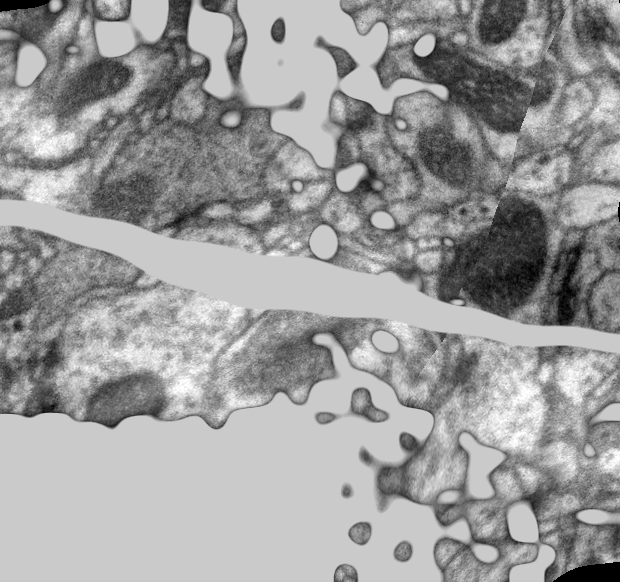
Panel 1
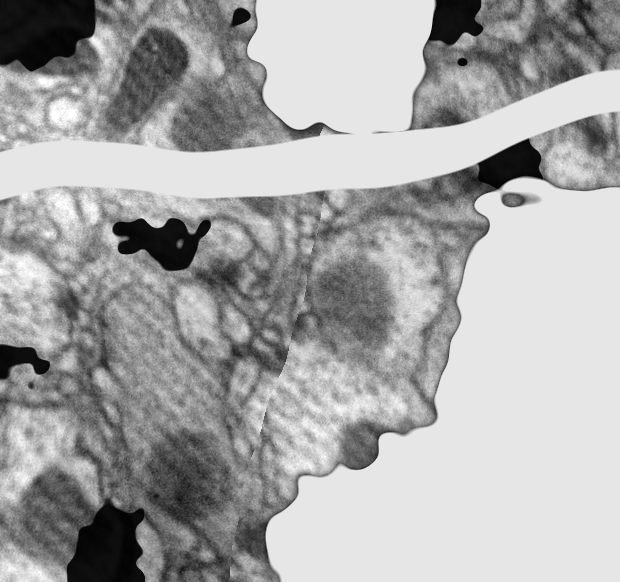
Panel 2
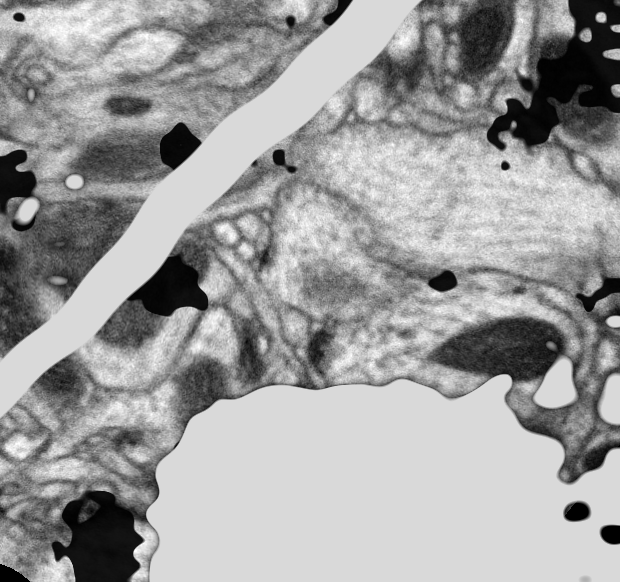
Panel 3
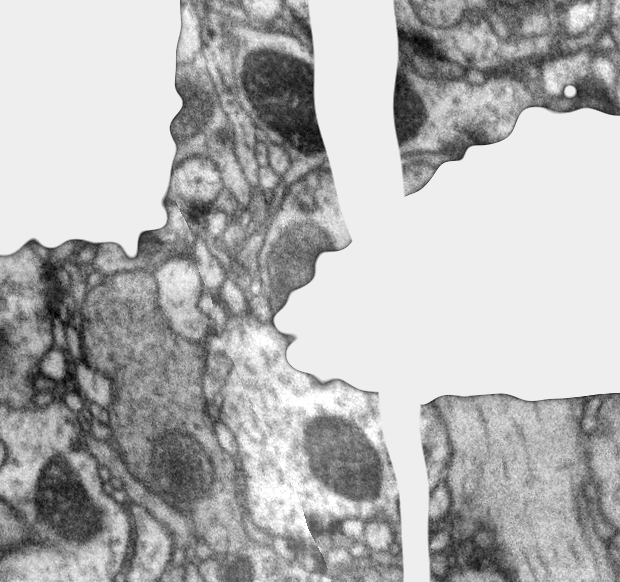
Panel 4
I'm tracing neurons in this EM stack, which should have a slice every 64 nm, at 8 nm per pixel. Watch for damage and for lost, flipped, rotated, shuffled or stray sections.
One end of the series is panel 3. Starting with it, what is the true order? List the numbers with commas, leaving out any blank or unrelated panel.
3, 2, 4, 1

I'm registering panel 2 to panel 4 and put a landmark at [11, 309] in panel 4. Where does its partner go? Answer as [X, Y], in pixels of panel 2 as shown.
[28, 312]

